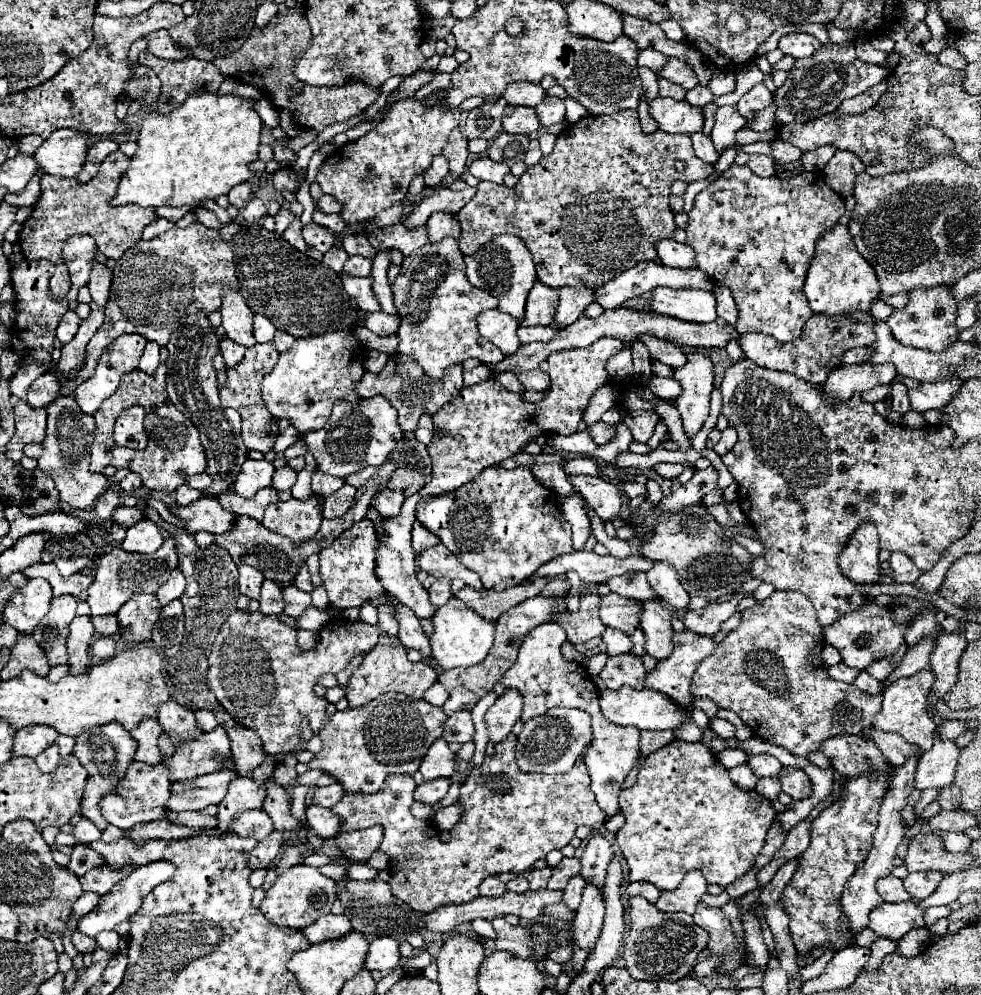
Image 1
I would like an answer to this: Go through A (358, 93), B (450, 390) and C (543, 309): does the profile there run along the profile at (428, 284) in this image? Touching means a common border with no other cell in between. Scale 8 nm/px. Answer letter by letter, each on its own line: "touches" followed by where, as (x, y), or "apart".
A: apart
B: touches (424, 370)
C: apart

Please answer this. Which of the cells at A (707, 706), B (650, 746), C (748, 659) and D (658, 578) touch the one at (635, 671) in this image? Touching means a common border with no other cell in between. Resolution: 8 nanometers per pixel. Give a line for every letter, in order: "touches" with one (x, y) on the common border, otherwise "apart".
A: apart
B: apart
C: apart
D: apart

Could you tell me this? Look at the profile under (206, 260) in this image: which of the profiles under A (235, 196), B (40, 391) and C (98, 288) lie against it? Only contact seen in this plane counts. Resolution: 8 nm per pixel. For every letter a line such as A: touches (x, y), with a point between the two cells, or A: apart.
A: apart
B: touches (59, 385)
C: touches (109, 289)

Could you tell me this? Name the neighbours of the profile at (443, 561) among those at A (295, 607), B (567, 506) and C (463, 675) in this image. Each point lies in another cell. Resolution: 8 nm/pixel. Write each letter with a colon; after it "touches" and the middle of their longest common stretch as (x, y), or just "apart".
A: apart
B: apart
C: apart

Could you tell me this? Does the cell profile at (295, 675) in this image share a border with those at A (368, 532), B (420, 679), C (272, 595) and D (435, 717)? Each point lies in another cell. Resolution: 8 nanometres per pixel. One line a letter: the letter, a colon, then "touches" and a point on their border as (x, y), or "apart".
A: touches (385, 601)
B: touches (370, 648)
C: touches (267, 614)
D: touches (323, 724)

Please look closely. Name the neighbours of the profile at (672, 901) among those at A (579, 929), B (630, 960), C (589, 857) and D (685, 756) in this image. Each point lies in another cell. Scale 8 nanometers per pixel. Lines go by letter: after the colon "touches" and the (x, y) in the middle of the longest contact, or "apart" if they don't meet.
A: apart
B: touches (671, 911)
C: apart
D: touches (684, 877)

